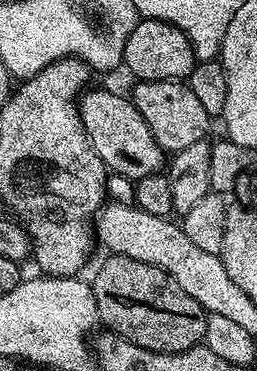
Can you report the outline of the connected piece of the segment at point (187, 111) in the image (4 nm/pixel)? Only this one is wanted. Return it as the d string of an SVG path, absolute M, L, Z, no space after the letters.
M137 81L134 84L131 100L133 106L143 115L155 143L172 155L183 151L183 147L191 147L191 143L206 140L211 118L195 94L190 91L188 84L181 81Z

